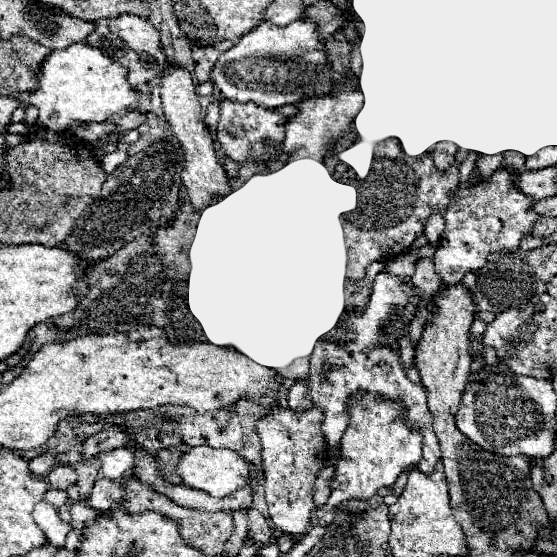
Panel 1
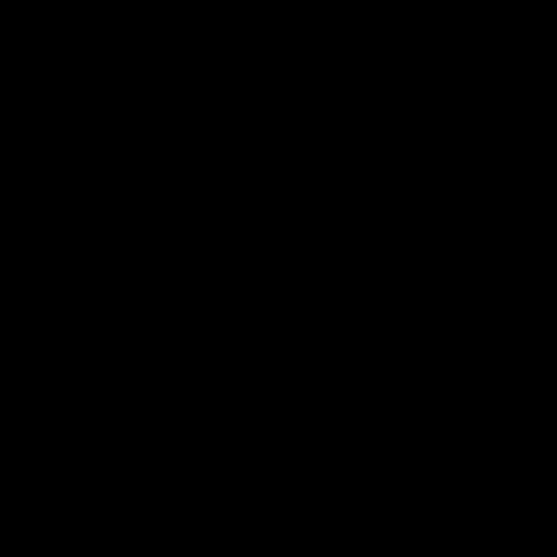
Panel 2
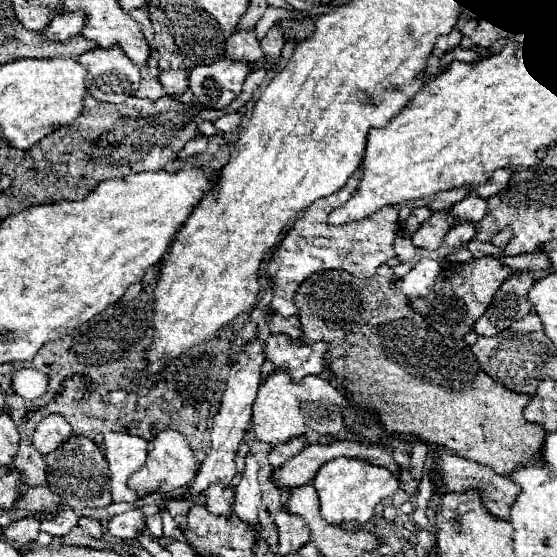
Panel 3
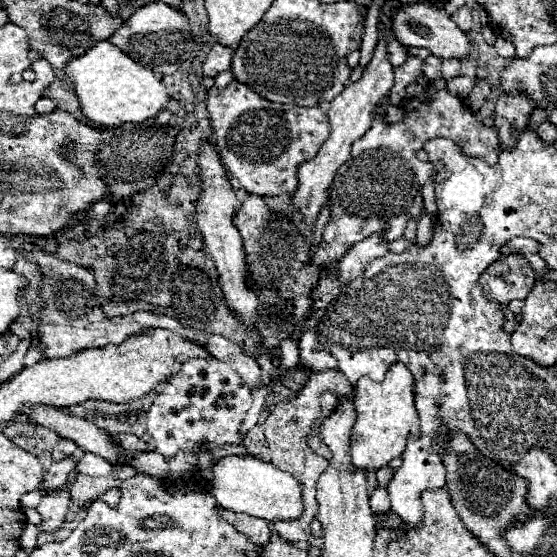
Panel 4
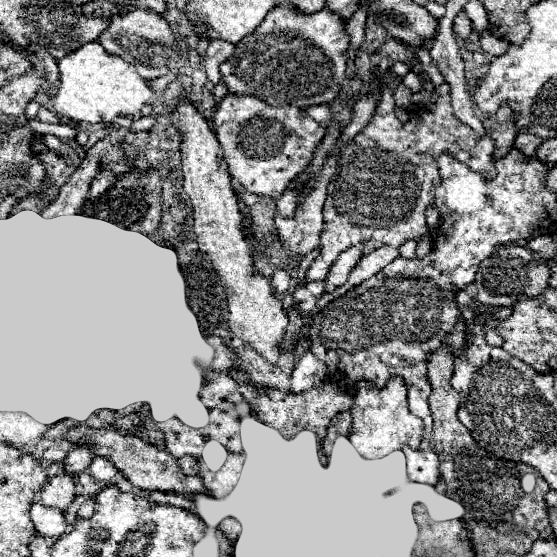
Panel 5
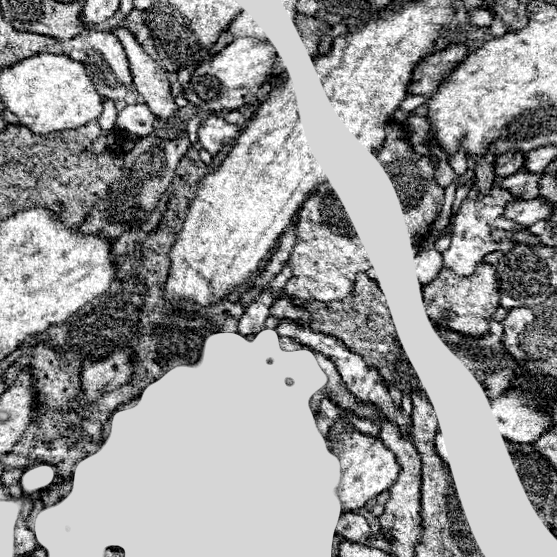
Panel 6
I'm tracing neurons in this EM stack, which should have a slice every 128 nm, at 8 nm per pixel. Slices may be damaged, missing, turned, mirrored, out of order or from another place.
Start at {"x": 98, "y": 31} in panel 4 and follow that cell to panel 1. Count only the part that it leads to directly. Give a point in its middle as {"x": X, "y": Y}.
{"x": 13, "y": 13}

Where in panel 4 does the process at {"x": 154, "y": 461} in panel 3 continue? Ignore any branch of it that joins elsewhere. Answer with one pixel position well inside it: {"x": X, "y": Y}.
{"x": 243, "y": 485}

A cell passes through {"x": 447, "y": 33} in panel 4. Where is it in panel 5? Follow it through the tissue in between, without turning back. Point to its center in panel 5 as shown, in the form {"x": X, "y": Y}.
{"x": 408, "y": 22}

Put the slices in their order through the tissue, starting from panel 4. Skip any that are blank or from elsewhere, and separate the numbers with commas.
4, 5, 1, 6, 3

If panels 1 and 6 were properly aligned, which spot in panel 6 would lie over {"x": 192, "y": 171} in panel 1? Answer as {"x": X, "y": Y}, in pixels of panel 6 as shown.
{"x": 177, "y": 180}

